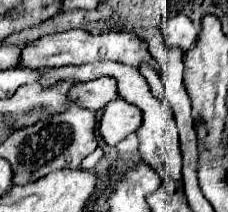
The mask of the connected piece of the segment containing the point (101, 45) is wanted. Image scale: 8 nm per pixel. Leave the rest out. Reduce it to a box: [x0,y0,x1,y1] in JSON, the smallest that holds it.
[19,30,157,70]

